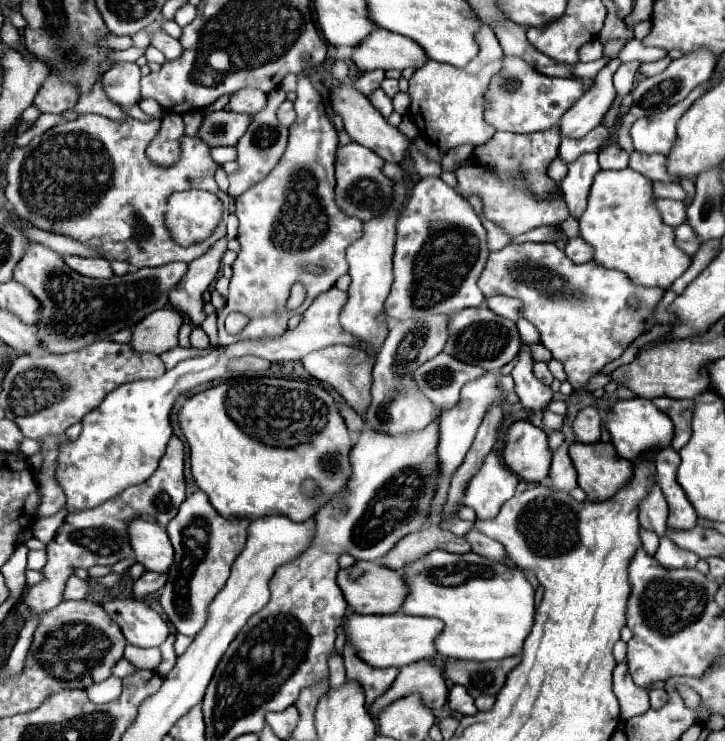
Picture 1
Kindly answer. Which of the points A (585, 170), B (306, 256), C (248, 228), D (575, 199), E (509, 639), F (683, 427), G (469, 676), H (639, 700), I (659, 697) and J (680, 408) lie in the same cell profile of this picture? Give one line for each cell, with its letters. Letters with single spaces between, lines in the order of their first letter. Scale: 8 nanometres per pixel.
A D
B C
E
F J
G
H
I

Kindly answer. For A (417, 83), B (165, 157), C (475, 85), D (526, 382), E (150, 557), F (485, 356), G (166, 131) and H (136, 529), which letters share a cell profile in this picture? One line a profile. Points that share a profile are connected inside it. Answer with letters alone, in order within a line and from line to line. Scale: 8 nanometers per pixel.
A C
B G
D
E H
F

